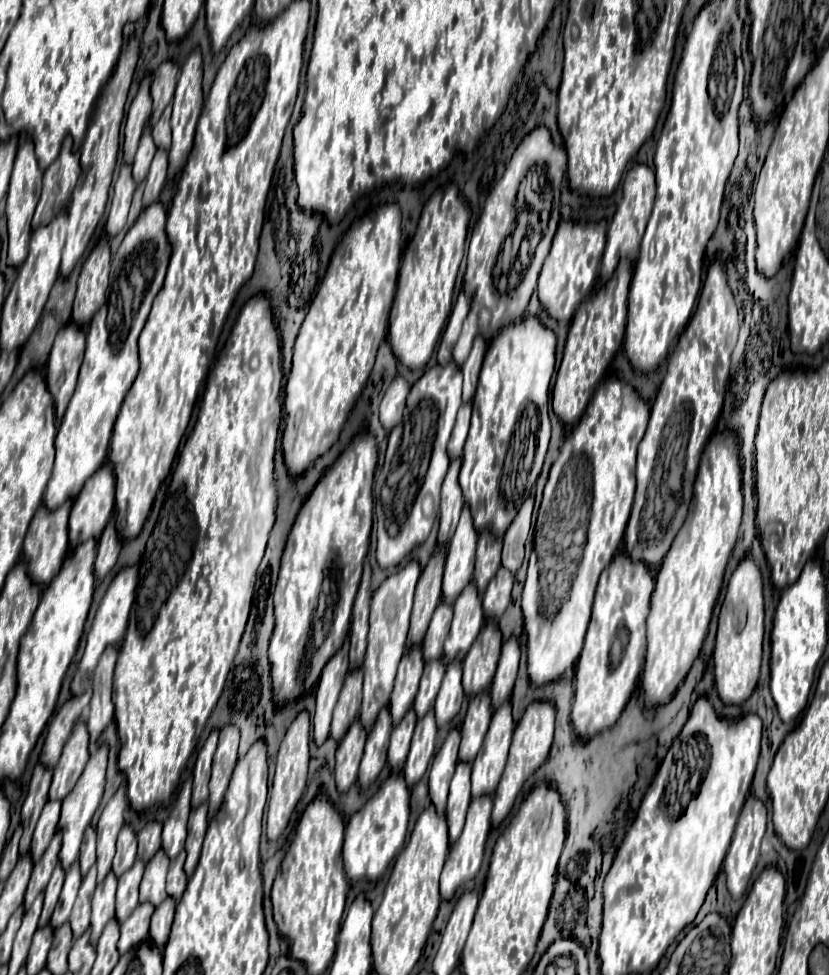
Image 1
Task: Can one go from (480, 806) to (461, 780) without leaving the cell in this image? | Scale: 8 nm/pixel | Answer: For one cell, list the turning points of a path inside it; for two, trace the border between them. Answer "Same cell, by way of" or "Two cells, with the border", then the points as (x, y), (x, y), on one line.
Two cells, with the border (451, 844), (454, 844), (462, 834), (471, 797)

